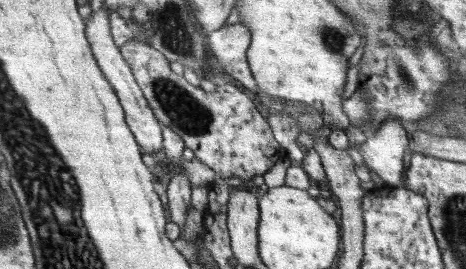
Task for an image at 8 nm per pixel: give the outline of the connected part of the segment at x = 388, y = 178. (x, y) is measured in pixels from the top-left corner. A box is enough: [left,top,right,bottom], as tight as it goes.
[354,117,412,187]

